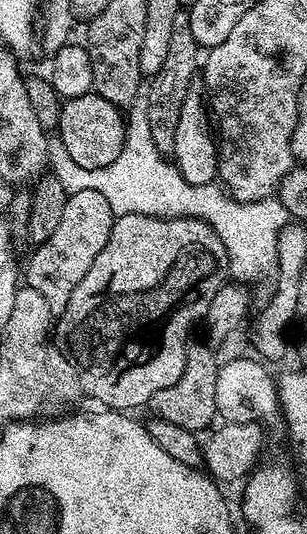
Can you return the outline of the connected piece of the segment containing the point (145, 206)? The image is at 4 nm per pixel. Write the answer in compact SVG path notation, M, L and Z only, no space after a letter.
M141 81L137 87L137 92L134 93L133 101L127 108L125 115L127 120L126 141L116 161L107 166L102 166L101 169L84 169L66 152L65 143L61 141L58 135L53 135L47 141L47 161L50 174L58 178L61 187L65 189L68 195L84 189L94 189L97 193L104 194L105 201L108 201L109 207L113 209L117 217L120 215L143 215L155 216L158 219L188 218L201 220L217 233L222 244L225 245L227 270L232 280L243 285L263 283L267 278L270 280L276 274L278 265L278 235L284 226L290 224L291 221L288 210L275 197L261 202L239 202L216 182L206 183L205 185L191 185L189 181L185 181L181 177L178 167L170 163L156 149L156 145L154 145L150 136L149 120L146 117L146 110L149 109L149 96L149 82Z

